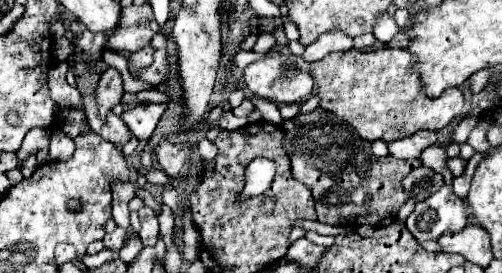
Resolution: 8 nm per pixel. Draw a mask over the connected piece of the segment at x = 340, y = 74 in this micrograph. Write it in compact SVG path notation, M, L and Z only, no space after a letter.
M355 48L347 52L331 52L323 60L307 64L301 56L287 54L297 68L313 74L319 86L321 108L337 114L349 122L361 138L373 142L395 142L415 134L417 130L441 130L463 114L463 94L459 88L445 90L445 96L431 100L425 96L417 72L411 70L411 62L417 60L407 50L383 48L375 52L359 52Z

